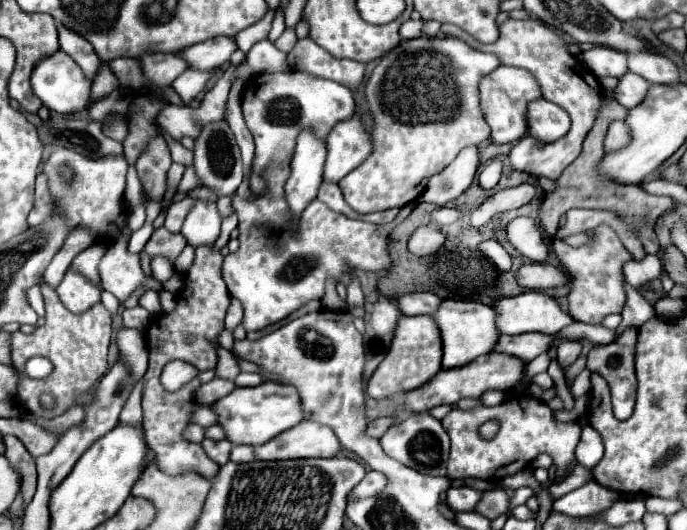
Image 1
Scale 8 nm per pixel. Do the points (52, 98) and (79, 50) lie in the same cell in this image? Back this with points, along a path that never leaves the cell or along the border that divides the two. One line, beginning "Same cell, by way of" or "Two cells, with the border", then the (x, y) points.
Two cells, with the border (60, 50), (69, 54), (70, 58), (73, 58), (75, 63), (85, 72), (86, 78), (92, 80)

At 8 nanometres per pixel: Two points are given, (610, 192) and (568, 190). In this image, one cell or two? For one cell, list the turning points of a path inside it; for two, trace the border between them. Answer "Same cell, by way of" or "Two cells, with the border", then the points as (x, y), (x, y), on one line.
Same cell, by way of (589, 191)

